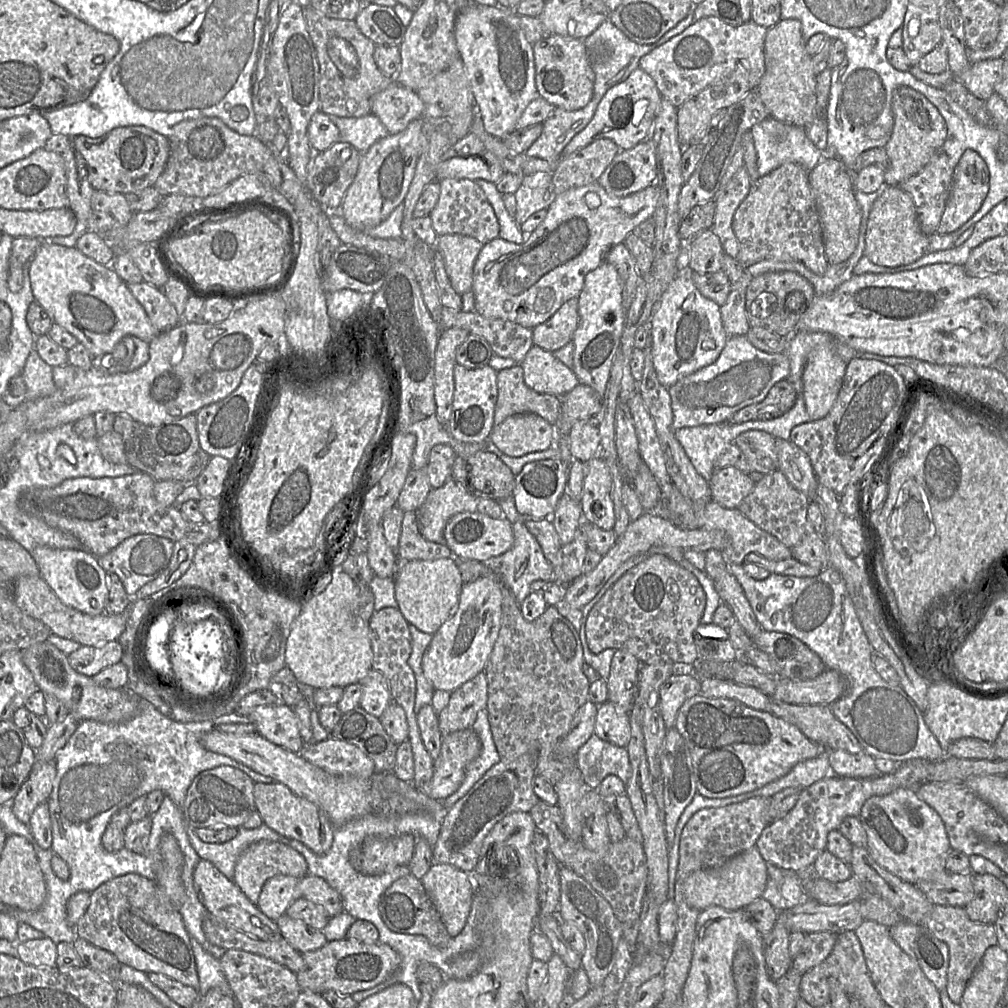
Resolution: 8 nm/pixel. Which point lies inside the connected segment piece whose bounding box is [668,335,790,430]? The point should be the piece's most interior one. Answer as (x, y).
(743, 375)

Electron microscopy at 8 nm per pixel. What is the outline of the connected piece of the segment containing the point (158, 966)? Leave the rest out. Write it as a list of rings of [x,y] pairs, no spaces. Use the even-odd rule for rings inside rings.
[[[135,873],[111,879],[91,892],[90,904],[74,926],[76,938],[81,938],[96,947],[111,952],[122,965],[145,973],[166,975],[186,986],[198,990],[199,978],[191,947],[191,936],[186,930],[182,916],[158,891],[155,881]]]

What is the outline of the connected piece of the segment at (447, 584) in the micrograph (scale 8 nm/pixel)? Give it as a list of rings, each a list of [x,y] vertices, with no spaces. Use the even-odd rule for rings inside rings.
[[[452,557],[436,560],[399,560],[395,575],[395,598],[398,609],[409,624],[434,635],[457,611],[464,583]]]

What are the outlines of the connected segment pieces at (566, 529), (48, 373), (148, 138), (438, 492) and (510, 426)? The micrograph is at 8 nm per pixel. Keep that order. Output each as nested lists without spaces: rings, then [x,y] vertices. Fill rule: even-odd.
[[[565,492],[559,499],[555,511],[550,517],[561,545],[570,543],[583,521],[580,502]]]
[[[34,349],[25,364],[21,377],[26,386],[26,400],[36,400],[52,395],[57,391],[53,381],[53,367],[41,359]]]
[[[142,125],[116,127],[98,138],[77,135],[72,144],[86,162],[93,189],[108,194],[125,195],[153,186],[169,158],[168,137]]]
[[[449,478],[443,486],[431,489],[424,503],[416,510],[419,532],[429,541],[446,545],[444,528],[447,521],[461,512],[477,512],[478,499],[461,484]]]
[[[515,414],[494,426],[489,440],[502,453],[521,457],[555,444],[556,427],[537,414]]]

